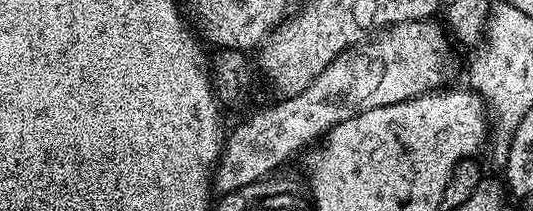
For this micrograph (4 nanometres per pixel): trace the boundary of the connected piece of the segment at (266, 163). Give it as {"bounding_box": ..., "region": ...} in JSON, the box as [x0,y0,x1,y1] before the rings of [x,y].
{"bounding_box":[213,18,458,194],"region":[[[434,18],[408,21],[378,32],[373,38],[339,54],[302,94],[279,99],[252,113],[250,120],[240,121],[231,132],[229,129],[222,155],[214,165],[213,191],[218,194],[235,192],[237,188],[267,179],[305,144],[313,145],[335,124],[355,112],[414,102],[425,97],[422,95],[426,91],[453,85],[450,83],[458,76],[458,56],[447,29],[436,21]]]}

